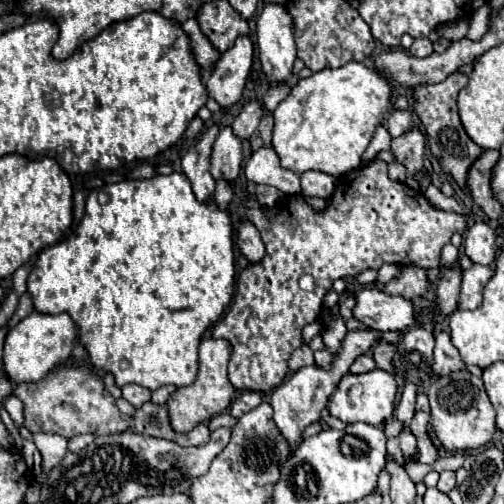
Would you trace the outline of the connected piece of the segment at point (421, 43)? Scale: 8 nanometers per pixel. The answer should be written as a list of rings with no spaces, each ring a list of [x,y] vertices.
[[[419,38],[419,40],[413,42],[413,46],[409,48],[409,52],[413,56],[417,56],[417,58],[427,58],[427,56],[433,54],[433,44],[431,44],[429,38]]]

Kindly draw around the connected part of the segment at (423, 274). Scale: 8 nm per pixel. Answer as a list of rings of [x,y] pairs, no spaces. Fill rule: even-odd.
[[[403,266],[401,274],[395,276],[391,282],[385,284],[383,292],[387,294],[399,294],[403,298],[415,300],[427,294],[429,290],[429,278],[427,278],[427,270],[421,266]]]

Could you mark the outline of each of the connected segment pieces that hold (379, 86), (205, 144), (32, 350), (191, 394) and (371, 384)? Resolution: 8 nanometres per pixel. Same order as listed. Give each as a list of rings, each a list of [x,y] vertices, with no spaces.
[[[347,62],[337,70],[321,70],[313,76],[299,80],[291,94],[277,106],[273,112],[275,128],[273,128],[273,148],[281,160],[285,170],[295,174],[303,174],[307,170],[319,170],[331,174],[335,178],[355,170],[361,166],[361,154],[365,152],[367,144],[371,142],[375,128],[381,124],[383,116],[387,114],[391,104],[391,86],[369,66],[363,62]]]
[[[211,126],[203,134],[199,144],[195,144],[183,156],[183,174],[189,178],[195,198],[203,204],[207,204],[215,194],[215,180],[209,174],[209,154],[211,154],[211,144],[213,144],[217,132],[219,132],[219,128]]]
[[[31,312],[15,328],[11,328],[5,336],[3,366],[5,366],[9,380],[13,384],[43,380],[49,372],[53,372],[53,368],[57,368],[59,364],[65,364],[69,360],[75,338],[77,338],[77,328],[69,314],[51,316],[51,314]]]
[[[203,340],[199,346],[199,372],[193,384],[179,388],[167,402],[169,422],[177,434],[189,432],[193,426],[211,420],[215,414],[221,414],[229,408],[231,400],[235,398],[235,388],[227,378],[227,362],[231,358],[231,346],[225,340]]]
[[[375,368],[365,374],[345,374],[345,378],[341,378],[335,394],[329,400],[329,414],[343,420],[345,424],[365,422],[371,426],[381,426],[385,420],[393,416],[395,398],[397,398],[397,384],[393,374],[389,372]]]

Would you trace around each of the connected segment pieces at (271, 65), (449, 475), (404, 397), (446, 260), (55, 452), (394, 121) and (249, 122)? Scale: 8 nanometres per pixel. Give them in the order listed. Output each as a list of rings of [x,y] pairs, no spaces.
[[[265,2],[257,16],[257,46],[263,72],[271,84],[291,76],[297,58],[295,24],[285,4]]]
[[[449,470],[441,472],[441,478],[439,478],[439,490],[445,492],[445,494],[449,494],[453,488],[455,488],[455,472],[449,472]]]
[[[407,380],[403,394],[401,394],[401,400],[395,408],[395,418],[405,424],[405,430],[409,430],[409,422],[415,414],[415,396],[417,396],[417,386],[411,380]]]
[[[451,243],[446,244],[441,251],[441,265],[449,267],[458,259],[458,249]]]
[[[24,426],[19,429],[19,433],[27,440],[33,440],[35,446],[39,448],[39,452],[43,454],[43,476],[57,466],[57,462],[61,462],[61,458],[67,452],[67,444],[69,438],[61,436],[61,434],[32,434]]]
[[[393,110],[387,118],[387,130],[391,136],[401,136],[405,130],[409,130],[413,124],[413,114],[409,110]]]
[[[249,102],[245,104],[243,112],[235,118],[233,122],[233,134],[241,140],[247,140],[251,134],[257,132],[257,126],[259,126],[259,120],[263,116],[263,108],[259,102]]]

